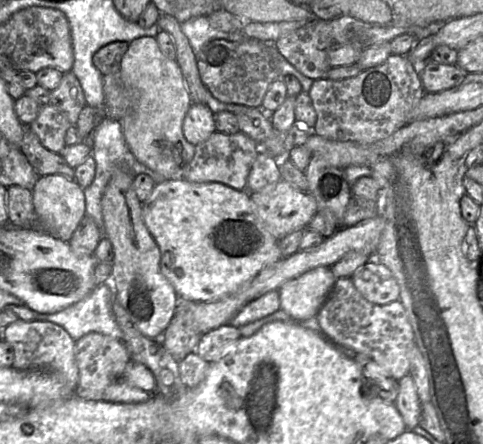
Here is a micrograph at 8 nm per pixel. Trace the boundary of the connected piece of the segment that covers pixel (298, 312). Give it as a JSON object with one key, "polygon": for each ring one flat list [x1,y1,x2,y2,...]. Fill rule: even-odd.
{"polygon":[[329,266,307,271,278,289,280,309,299,321,317,317,336,281]]}

